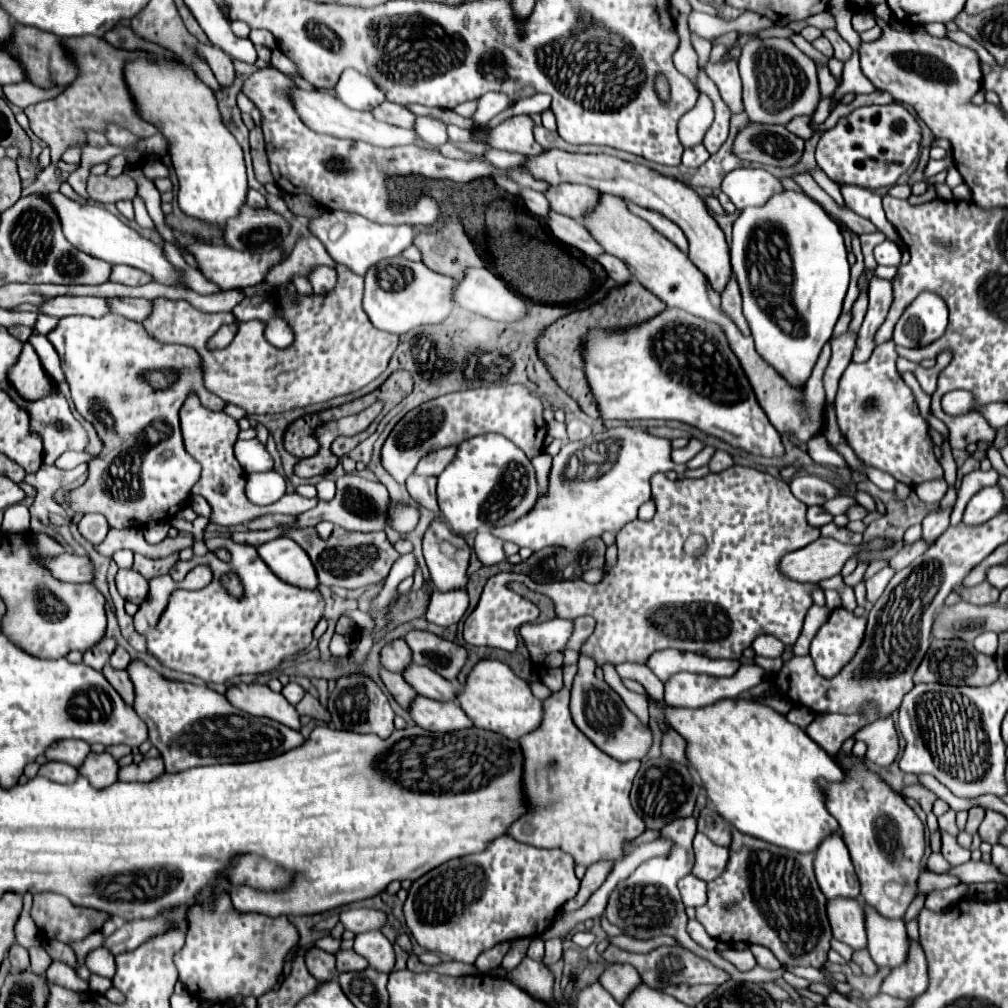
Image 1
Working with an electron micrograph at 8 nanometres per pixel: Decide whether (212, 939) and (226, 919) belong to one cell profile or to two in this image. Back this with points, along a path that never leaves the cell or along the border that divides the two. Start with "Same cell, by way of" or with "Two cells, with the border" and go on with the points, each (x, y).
Same cell, by way of (210, 923)

